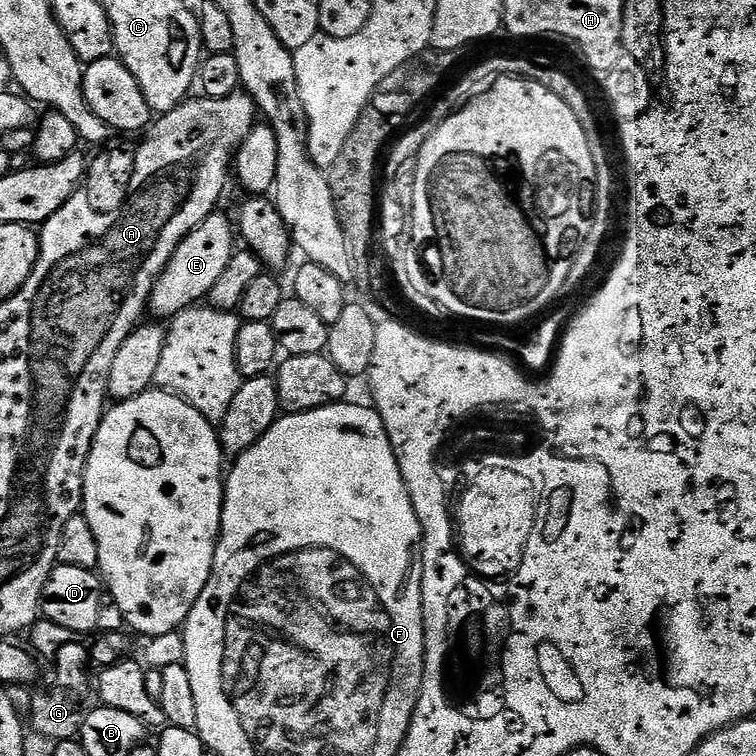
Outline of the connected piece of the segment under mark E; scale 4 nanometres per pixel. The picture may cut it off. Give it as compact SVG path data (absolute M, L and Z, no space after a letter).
M213 214L206 218L206 222L202 222L192 231L190 235L178 246L178 250L174 250L174 254L170 258L170 262L166 266L166 270L158 278L158 282L152 291L152 299L150 301L150 312L156 318L171 318L184 312L188 308L199 305L201 301L207 297L210 290L214 290L214 282L218 282L218 278L222 275L222 270L226 270L226 266L230 266L230 258L232 253L238 248L238 232L226 217L221 214Z

